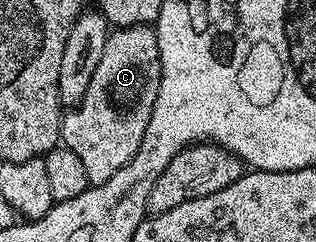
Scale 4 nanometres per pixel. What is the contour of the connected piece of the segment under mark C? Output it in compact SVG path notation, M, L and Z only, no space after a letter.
M142 24L132 28L115 28L108 35L105 50L101 50L101 66L93 70L85 98L61 120L62 143L73 150L77 158L81 158L88 185L109 182L109 178L113 178L113 174L117 174L117 170L121 170L121 166L125 166L131 161L133 154L137 154L137 146L141 146L141 138L145 138L145 126L149 126L149 118L153 114L153 102L157 102L160 78L161 62L154 27Z

